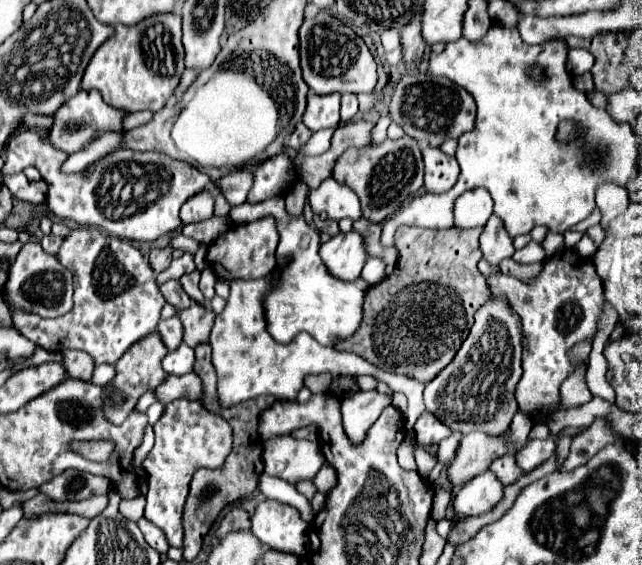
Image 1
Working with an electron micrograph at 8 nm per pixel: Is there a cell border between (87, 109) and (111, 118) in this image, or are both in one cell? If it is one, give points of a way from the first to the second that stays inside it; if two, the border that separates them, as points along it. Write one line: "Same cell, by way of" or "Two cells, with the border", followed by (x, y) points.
Same cell, by way of (97, 113)

